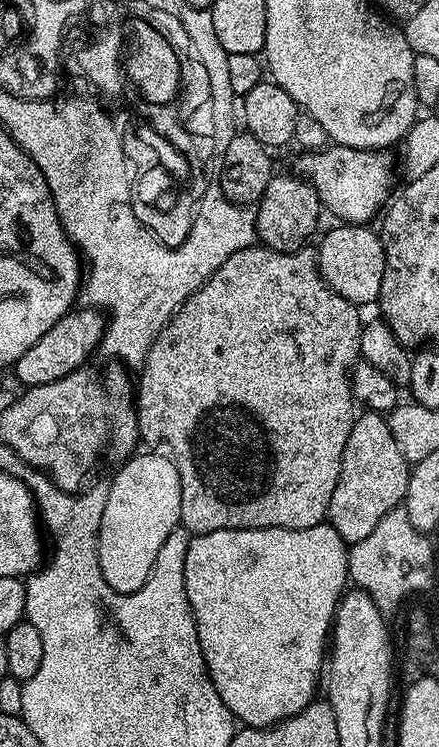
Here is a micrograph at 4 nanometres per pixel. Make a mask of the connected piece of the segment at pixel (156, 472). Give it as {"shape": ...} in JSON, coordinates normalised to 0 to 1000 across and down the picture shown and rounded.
{"shape":[[[319,602],[271,622],[255,649],[244,649],[241,677],[232,683],[232,704],[223,710],[223,758],[237,762],[241,784],[276,795],[303,791],[308,779],[326,779],[346,768],[360,747],[360,736],[374,734],[378,720],[412,705],[410,699],[410,641],[405,629],[387,613],[344,602]]]}

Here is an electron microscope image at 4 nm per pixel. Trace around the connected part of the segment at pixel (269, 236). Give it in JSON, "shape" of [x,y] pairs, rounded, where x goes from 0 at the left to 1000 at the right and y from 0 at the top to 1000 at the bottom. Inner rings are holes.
{"shape":[[[622,234],[579,281],[585,320],[629,337],[670,337],[690,331],[733,290],[733,274],[711,246],[677,234],[663,234]]]}

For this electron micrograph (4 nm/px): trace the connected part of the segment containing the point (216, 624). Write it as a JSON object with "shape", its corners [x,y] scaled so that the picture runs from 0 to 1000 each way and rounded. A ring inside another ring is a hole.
{"shape":[[[740,699],[724,704],[706,704],[688,710],[658,707],[508,707],[478,715],[440,716],[424,736],[424,801],[437,813],[437,826],[451,843],[451,859],[460,865],[465,893],[476,908],[487,913],[487,924],[497,924],[497,934],[515,940],[515,945],[549,971],[567,975],[610,975],[617,969],[642,967],[670,956],[679,956],[713,937],[722,936],[720,914],[731,914],[733,901],[743,894],[743,869],[752,862],[756,831],[765,829],[765,811],[788,791],[793,775],[795,730]]]}

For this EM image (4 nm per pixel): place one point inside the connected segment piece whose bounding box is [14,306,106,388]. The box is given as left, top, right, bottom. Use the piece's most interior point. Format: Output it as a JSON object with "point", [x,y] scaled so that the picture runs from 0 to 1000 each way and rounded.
{"point":[148,465]}

